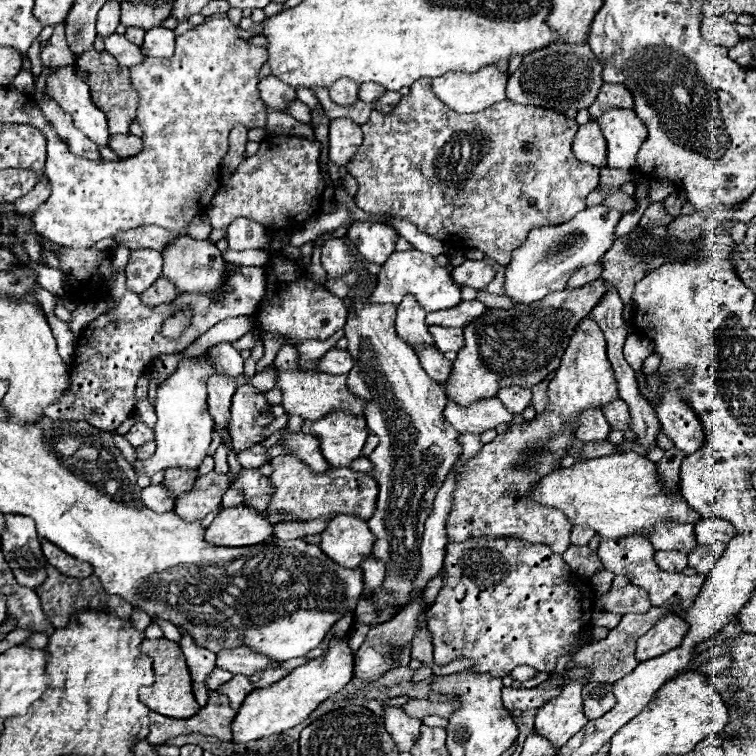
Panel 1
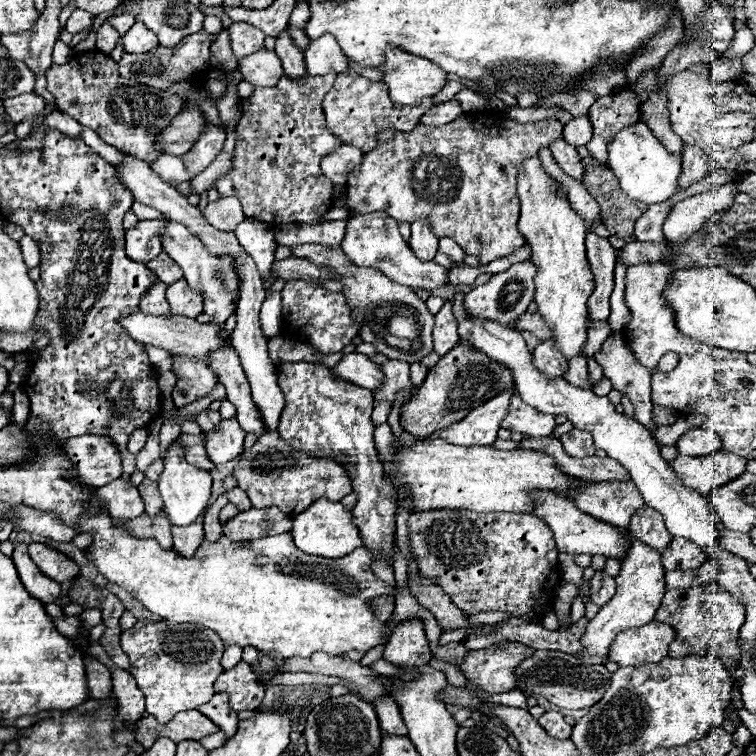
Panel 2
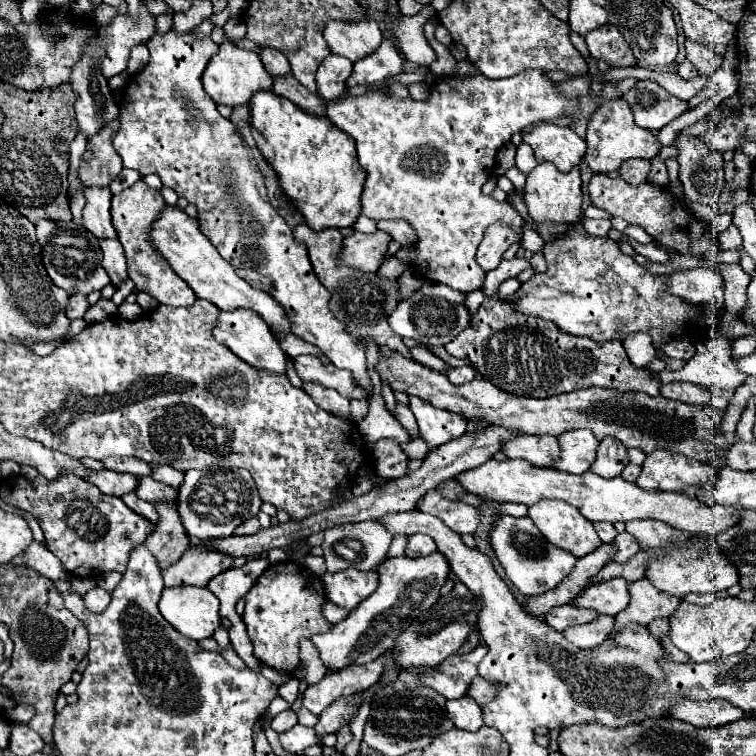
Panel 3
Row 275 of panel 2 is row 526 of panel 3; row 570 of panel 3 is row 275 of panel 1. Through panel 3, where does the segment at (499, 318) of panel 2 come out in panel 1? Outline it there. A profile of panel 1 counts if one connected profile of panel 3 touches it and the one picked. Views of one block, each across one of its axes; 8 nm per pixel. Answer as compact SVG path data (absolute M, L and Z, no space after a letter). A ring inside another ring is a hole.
M598 204L578 212L570 222L558 226L534 228L528 240L512 252L512 262L506 266L506 296L520 304L532 304L542 300L548 292L566 290L568 278L588 264L598 262L614 242L614 230L622 218L622 212Z

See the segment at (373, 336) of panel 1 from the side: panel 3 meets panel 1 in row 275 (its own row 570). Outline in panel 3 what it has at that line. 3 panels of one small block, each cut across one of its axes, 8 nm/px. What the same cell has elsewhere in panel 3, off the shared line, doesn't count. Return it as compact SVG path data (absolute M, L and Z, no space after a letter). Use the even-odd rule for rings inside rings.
M342 570L338 574L326 572L320 580L324 584L326 598L346 610L354 610L378 586L376 572L358 572L358 570Z

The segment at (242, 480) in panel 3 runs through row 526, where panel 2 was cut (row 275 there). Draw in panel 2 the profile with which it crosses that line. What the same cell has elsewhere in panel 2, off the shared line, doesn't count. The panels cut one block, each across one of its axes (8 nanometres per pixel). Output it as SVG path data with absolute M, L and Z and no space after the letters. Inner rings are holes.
M178 222L174 226L164 226L162 248L184 270L186 282L204 294L204 314L214 316L212 324L224 324L228 316L236 310L236 300L238 300L238 276L234 272L234 266L230 264L230 258L210 256L210 252L206 252L200 240L190 236L188 228L184 228Z

